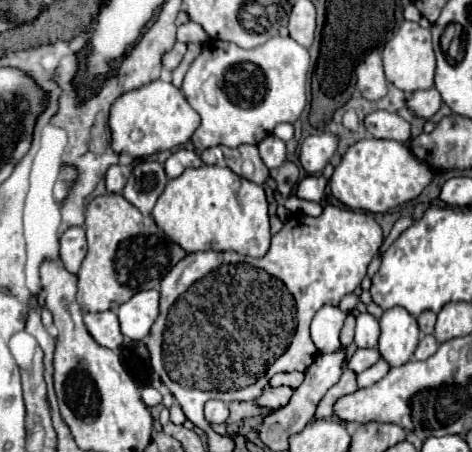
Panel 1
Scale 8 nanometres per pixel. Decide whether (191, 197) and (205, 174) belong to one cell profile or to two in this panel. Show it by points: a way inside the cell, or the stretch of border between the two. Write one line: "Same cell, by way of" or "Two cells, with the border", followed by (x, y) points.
Same cell, by way of (197, 185)

